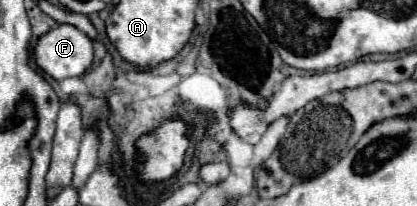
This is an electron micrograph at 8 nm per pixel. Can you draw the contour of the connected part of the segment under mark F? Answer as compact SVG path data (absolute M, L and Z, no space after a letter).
M59 24L39 38L35 46L37 64L55 80L81 76L93 62L93 42L71 24Z

